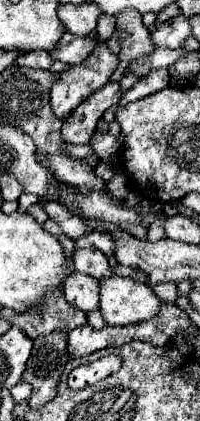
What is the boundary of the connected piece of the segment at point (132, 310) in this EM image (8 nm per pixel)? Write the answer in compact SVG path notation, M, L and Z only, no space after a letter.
M111 276L99 282L101 314L109 326L129 326L147 322L161 310L161 300L153 288L131 278Z

